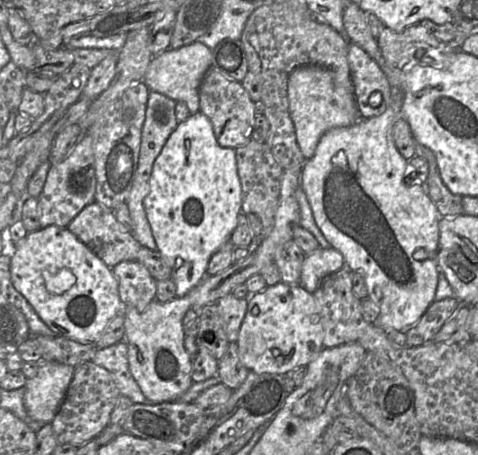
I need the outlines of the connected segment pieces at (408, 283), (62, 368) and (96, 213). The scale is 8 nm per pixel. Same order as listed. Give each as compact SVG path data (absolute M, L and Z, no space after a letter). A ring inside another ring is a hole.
M392 88L388 107L383 114L326 131L319 139L314 155L302 167L301 187L325 239L342 254L347 268L363 276L368 298L379 308L378 326L385 330L406 332L435 300L439 275L438 225L441 216L428 196L425 185L404 184L409 160L399 153L393 140L393 126L402 116L402 104L402 91Z
M42 360L36 376L27 378L24 385L27 414L36 421L51 423L65 398L74 372L73 366Z
M98 202L84 207L67 228L110 268L122 261L135 261L142 247L132 233L118 222L113 210Z

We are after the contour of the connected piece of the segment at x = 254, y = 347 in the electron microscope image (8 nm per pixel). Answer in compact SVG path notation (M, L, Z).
M283 281L267 286L261 292L246 297L247 308L238 337L238 355L241 363L257 374L271 373L285 375L297 367L307 366L323 349L324 328L320 307L312 293L299 284Z

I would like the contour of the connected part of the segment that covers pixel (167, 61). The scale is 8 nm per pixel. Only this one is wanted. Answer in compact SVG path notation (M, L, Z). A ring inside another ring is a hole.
M196 41L179 49L168 49L151 60L143 81L151 91L164 94L171 99L184 102L190 113L200 110L200 85L212 67L212 49Z

